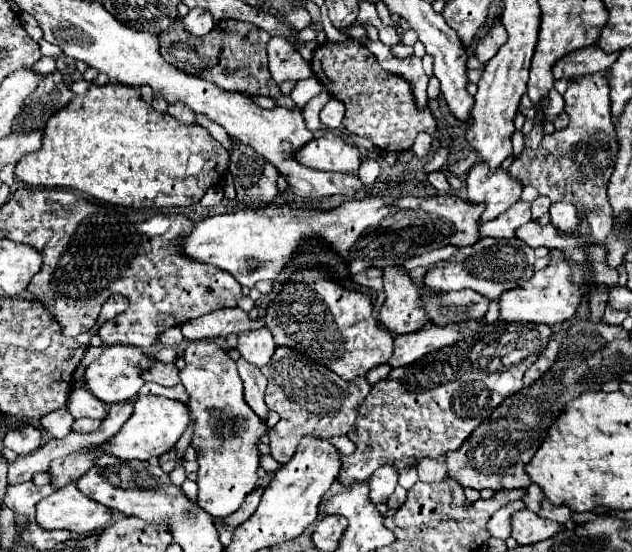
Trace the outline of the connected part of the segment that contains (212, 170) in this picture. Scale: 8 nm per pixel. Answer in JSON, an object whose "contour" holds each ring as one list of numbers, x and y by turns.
{"contour":[[110,81,106,85,92,83,84,95,74,95,66,109,54,113,46,123,42,147,16,165,16,175,32,187,78,189,100,201,124,207,188,207,198,203,226,175,226,167,220,163,228,163,228,153,204,127,198,123,184,125,168,113,156,111,142,99,138,89]]}

